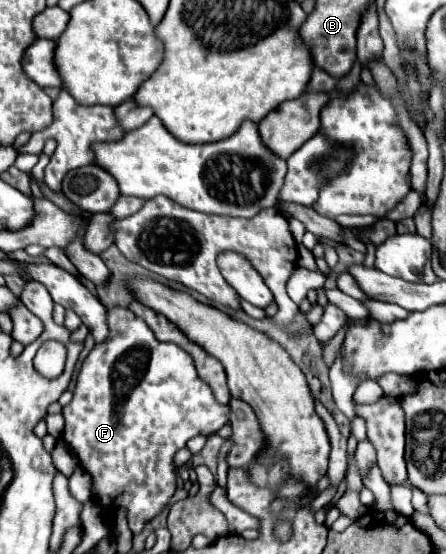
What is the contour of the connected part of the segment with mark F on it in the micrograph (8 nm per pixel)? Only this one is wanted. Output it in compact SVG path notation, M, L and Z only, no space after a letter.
M109 307L107 309L107 321L109 321L109 329L111 329L111 339L107 343L95 345L95 349L89 353L89 357L83 361L79 379L77 379L77 387L75 387L75 395L73 401L69 405L63 407L63 419L65 419L65 429L63 429L63 441L69 445L69 449L75 453L75 457L79 459L81 469L85 469L91 475L91 493L97 505L101 505L107 513L115 513L117 509L125 509L127 511L127 525L131 529L133 535L139 535L145 527L145 523L149 523L153 517L157 517L163 507L171 501L175 489L177 489L177 475L175 475L175 465L173 465L173 457L179 449L183 449L187 445L187 441L191 437L197 435L213 435L217 429L221 429L227 423L229 417L229 405L221 405L215 401L211 387L197 375L193 359L177 345L171 343L159 343L153 335L153 331L147 327L147 323L143 323L143 319L139 319L137 315L133 315L131 311L123 309L123 307Z

